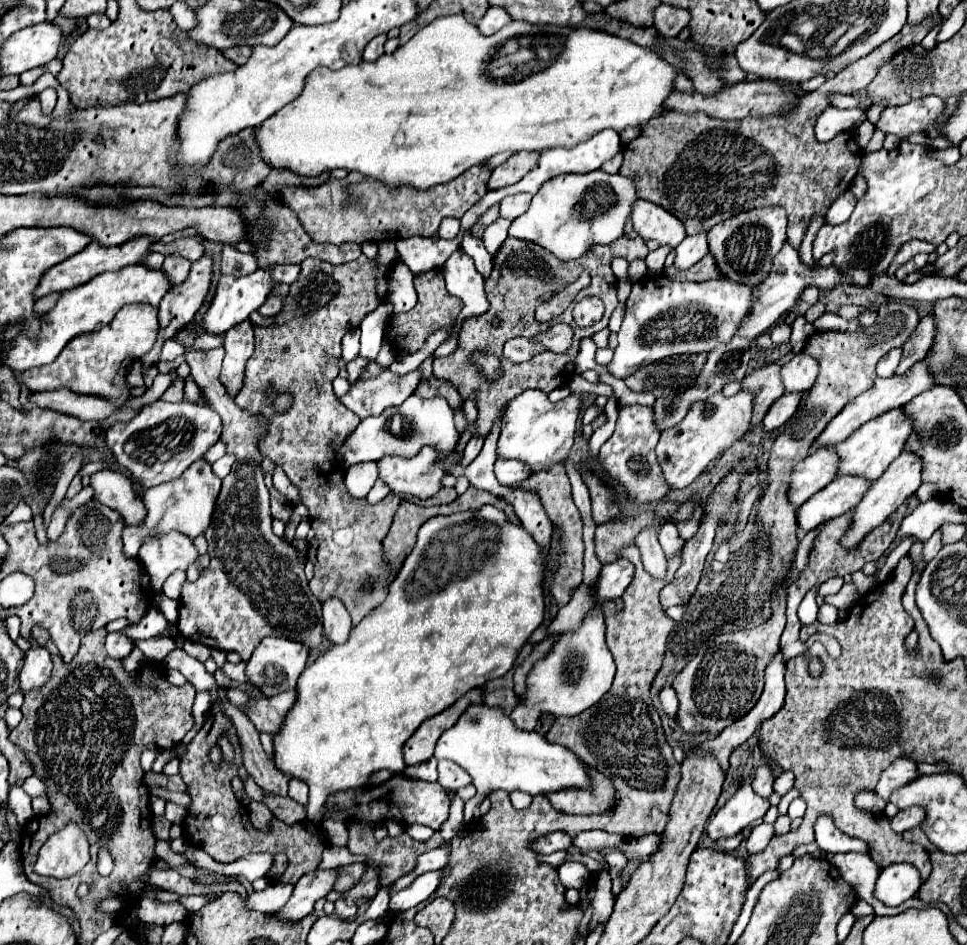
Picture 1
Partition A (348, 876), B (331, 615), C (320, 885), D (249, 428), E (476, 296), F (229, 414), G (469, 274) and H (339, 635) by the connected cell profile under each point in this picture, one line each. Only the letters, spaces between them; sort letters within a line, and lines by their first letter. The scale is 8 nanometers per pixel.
A
B H
C
D F
E G

